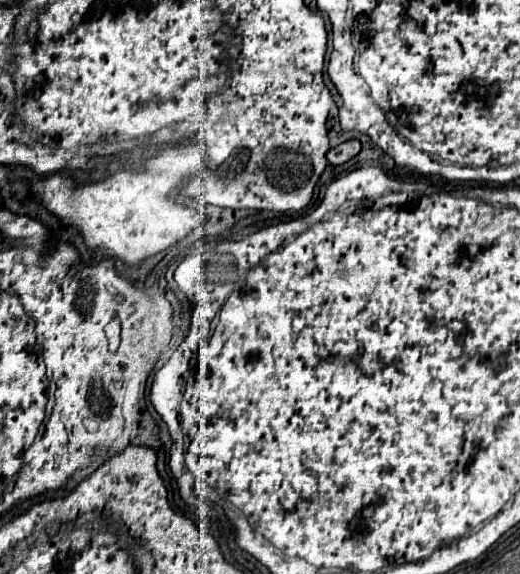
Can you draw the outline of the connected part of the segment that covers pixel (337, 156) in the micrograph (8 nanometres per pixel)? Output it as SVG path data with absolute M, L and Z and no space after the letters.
M348 140L348 142L338 144L336 148L328 150L326 158L328 158L330 164L336 166L336 164L344 164L344 162L348 162L348 160L354 158L358 152L360 152L360 142L358 142L358 140Z

